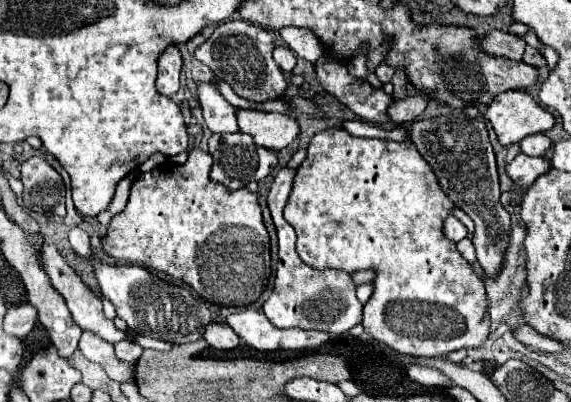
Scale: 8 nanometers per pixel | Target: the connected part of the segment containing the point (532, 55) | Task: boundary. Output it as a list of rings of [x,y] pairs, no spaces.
[[[527,46],[527,48],[525,48],[523,62],[525,62],[525,64],[529,64],[529,66],[535,66],[535,68],[545,66],[545,58],[541,56],[541,52],[539,52],[537,48],[531,48],[531,46]]]

